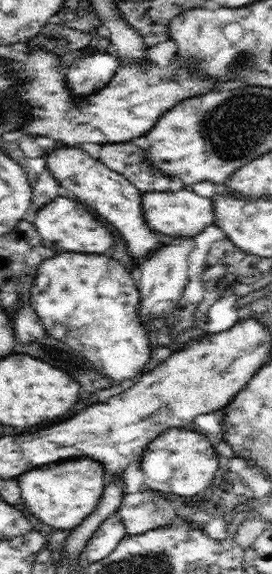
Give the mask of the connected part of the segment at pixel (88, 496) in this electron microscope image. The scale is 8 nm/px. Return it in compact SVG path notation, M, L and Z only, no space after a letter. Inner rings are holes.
M94 458L66 460L50 466L40 466L18 478L22 498L28 510L48 526L55 529L70 530L78 526L96 508L104 490L104 468Z

